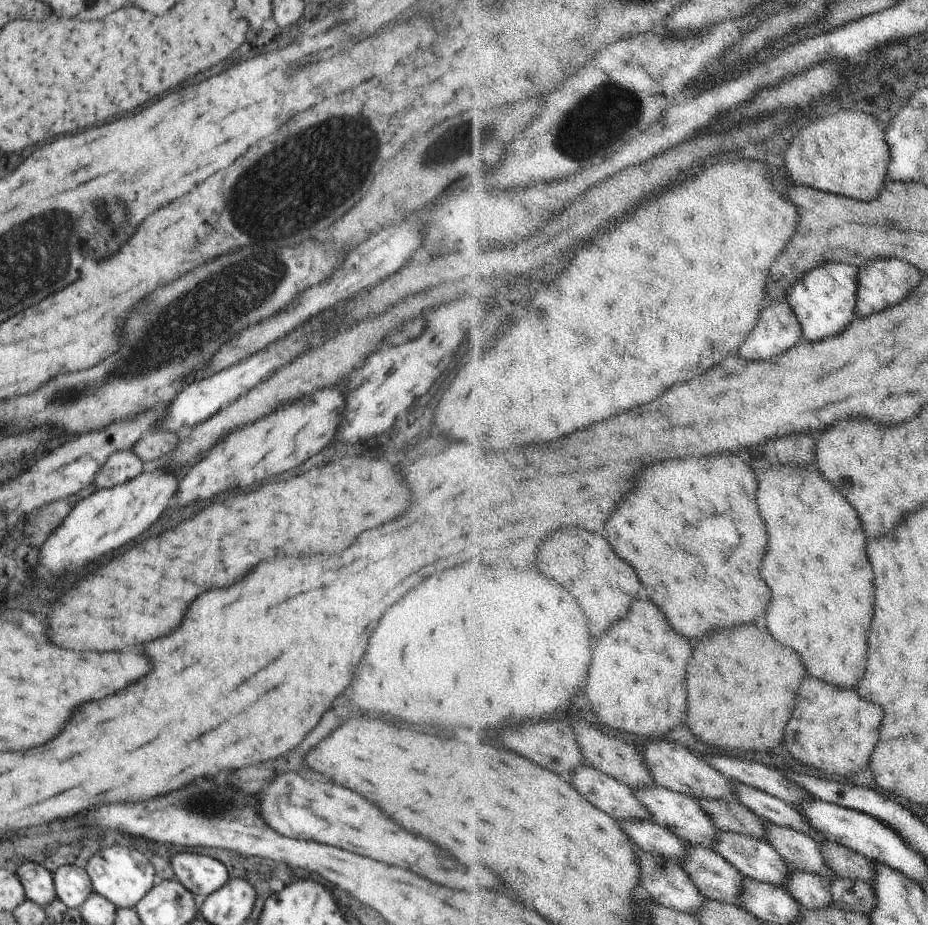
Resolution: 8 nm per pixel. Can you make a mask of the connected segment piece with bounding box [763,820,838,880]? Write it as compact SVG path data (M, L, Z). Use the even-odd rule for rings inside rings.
M764 820L763 823L767 830L767 840L776 847L790 868L822 873L828 875L831 880L838 877L827 864L820 843L814 837L772 821Z

